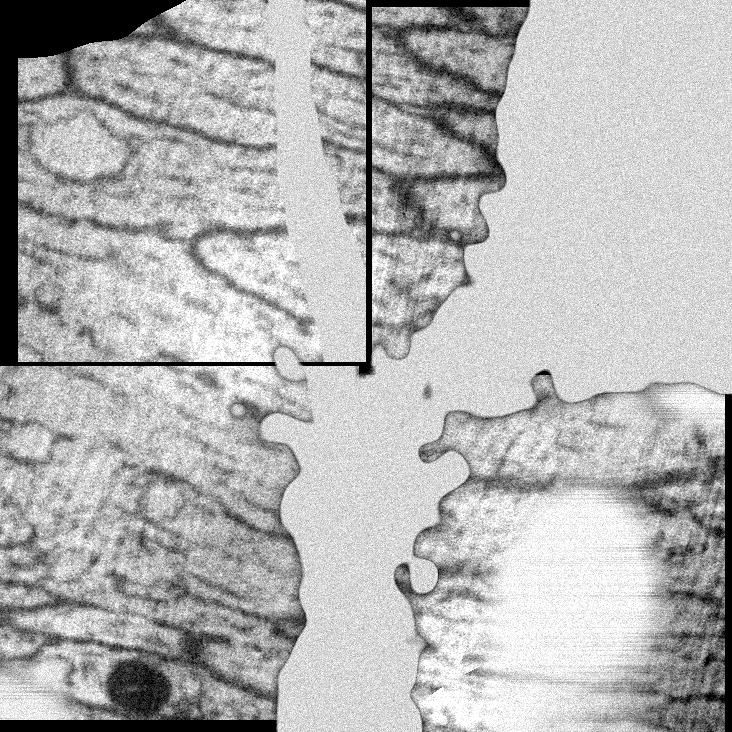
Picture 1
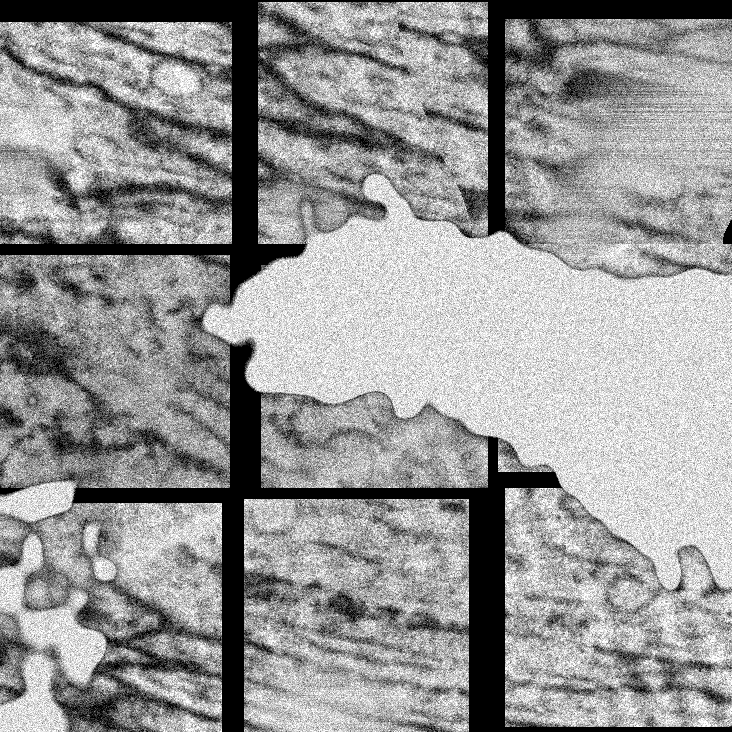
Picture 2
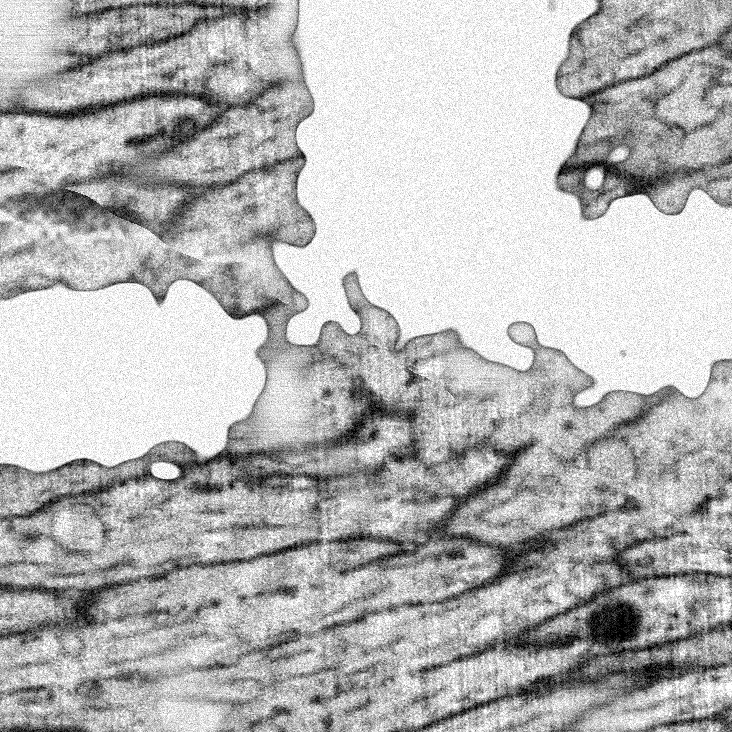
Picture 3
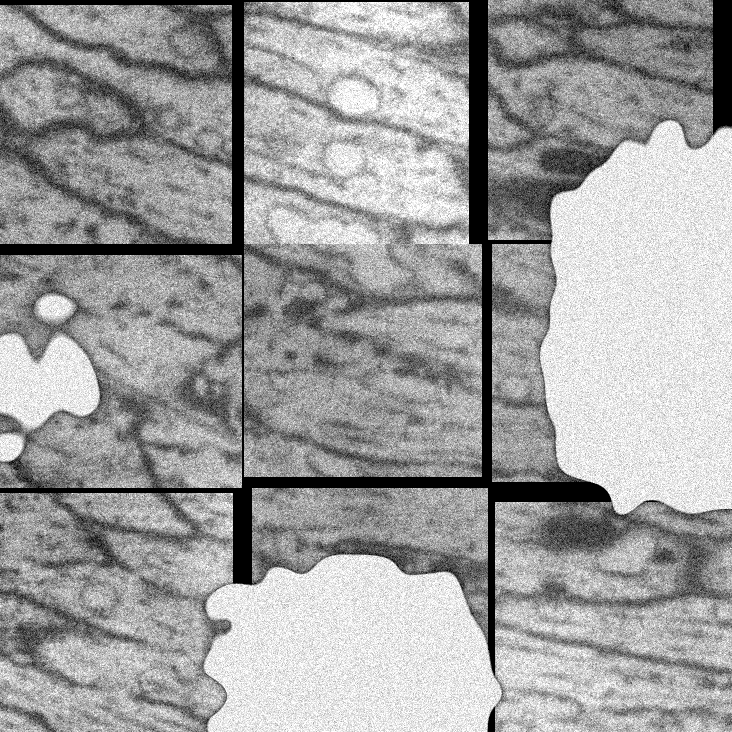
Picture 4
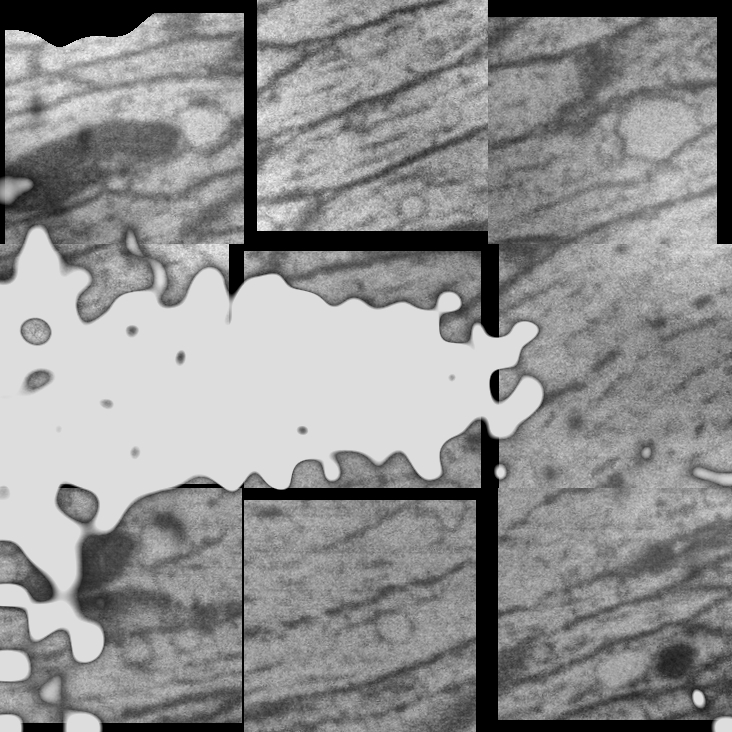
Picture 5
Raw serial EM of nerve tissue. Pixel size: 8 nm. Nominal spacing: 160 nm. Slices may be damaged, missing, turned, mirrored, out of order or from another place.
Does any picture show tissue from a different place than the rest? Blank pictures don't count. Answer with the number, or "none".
none

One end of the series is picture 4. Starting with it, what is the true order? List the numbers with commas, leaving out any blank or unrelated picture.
4, 3, 1, 5, 2

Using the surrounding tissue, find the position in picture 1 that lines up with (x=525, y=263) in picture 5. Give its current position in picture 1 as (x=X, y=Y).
(x=255, y=277)

